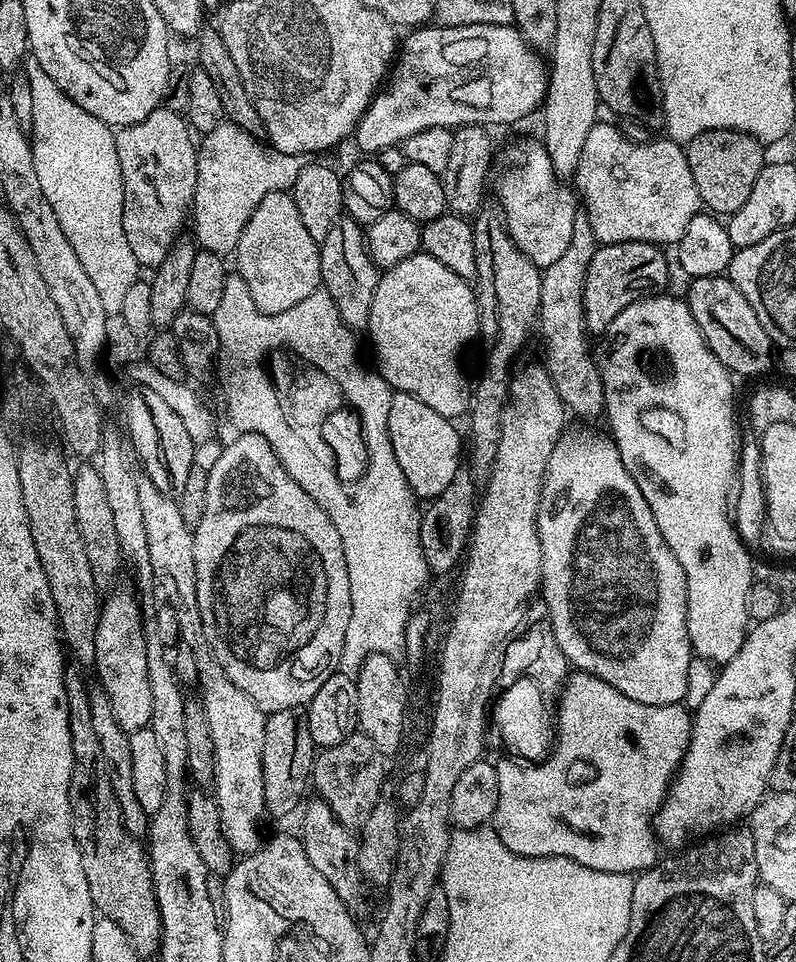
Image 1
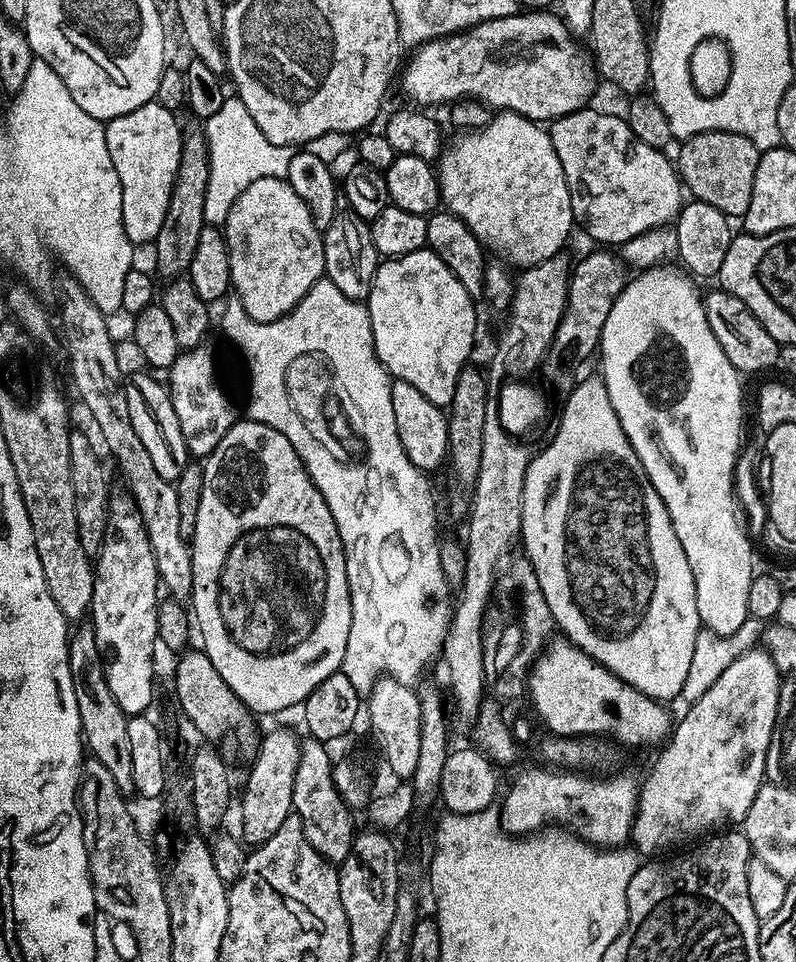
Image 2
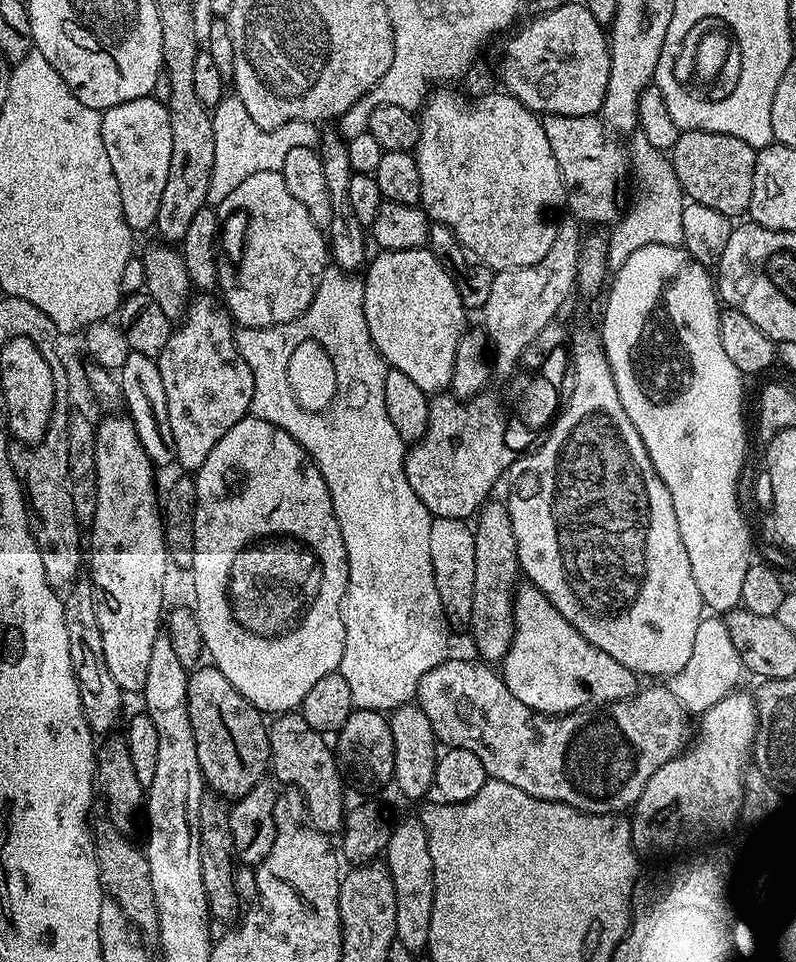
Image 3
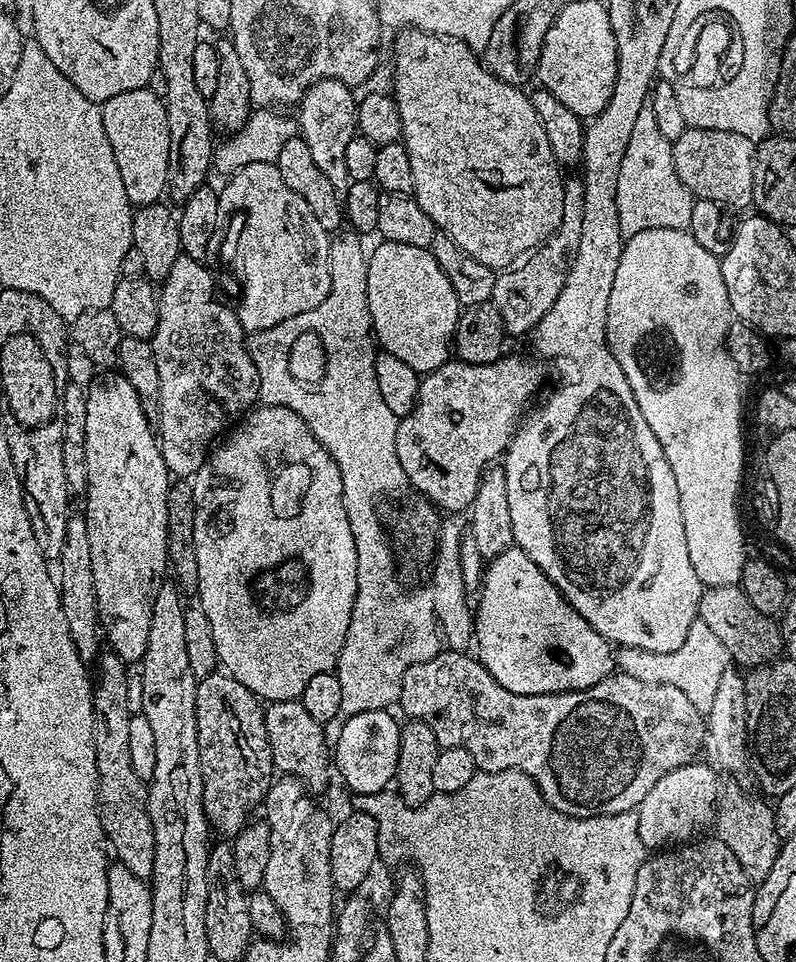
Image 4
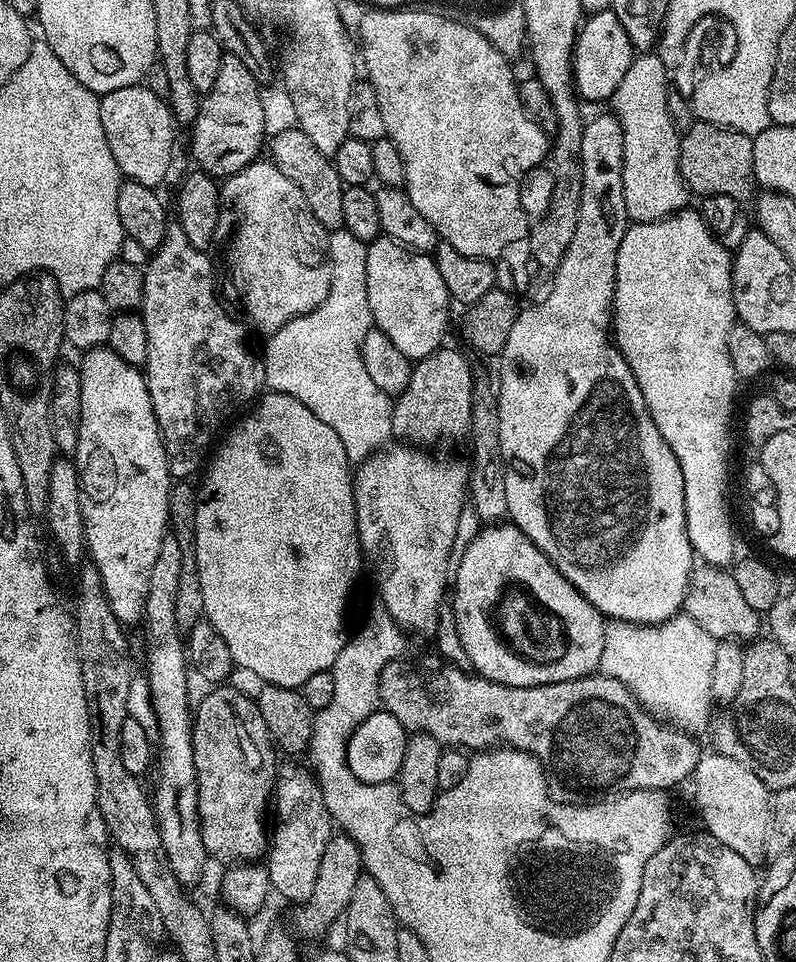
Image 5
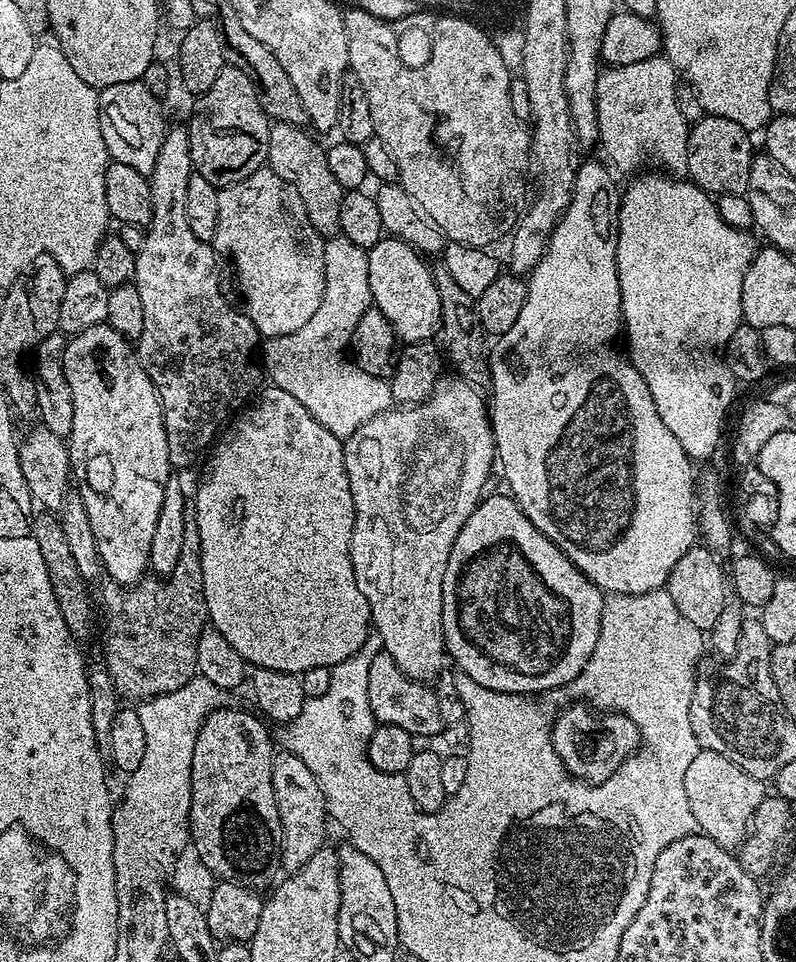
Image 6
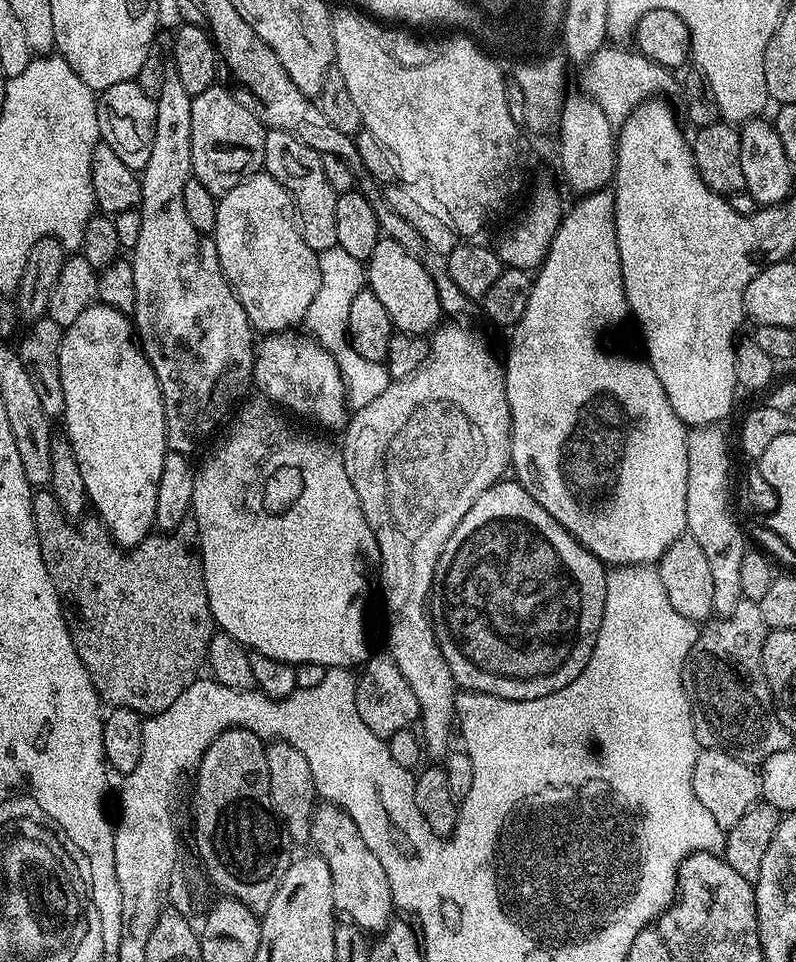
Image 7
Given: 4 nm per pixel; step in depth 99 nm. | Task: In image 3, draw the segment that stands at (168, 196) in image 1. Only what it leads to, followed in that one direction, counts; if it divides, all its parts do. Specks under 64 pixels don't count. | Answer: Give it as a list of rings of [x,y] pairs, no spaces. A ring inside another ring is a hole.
[[[150,96],[134,98],[130,102],[122,102],[113,108],[103,109],[102,146],[106,146],[106,155],[110,158],[110,170],[114,170],[114,178],[118,178],[118,194],[122,194],[122,214],[133,233],[140,234],[153,227],[158,218],[158,206],[162,206],[162,190],[166,186],[166,174],[170,174],[170,114],[167,103]]]

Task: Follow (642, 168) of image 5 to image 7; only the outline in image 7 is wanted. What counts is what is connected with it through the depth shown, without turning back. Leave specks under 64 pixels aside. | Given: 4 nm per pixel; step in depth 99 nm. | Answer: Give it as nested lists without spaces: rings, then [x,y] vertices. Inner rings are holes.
[[[605,46],[591,57],[583,69],[585,93],[594,97],[614,128],[622,126],[638,105],[658,95],[667,96],[678,88],[678,80],[676,84],[671,69],[646,58],[638,50],[631,51]]]

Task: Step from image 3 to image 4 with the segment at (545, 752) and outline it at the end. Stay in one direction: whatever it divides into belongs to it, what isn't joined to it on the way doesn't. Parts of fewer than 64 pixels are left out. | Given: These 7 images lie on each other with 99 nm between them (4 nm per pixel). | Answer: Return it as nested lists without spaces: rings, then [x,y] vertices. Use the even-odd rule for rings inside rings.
[[[464,650],[443,651],[437,656],[430,657],[429,660],[427,658],[417,660],[414,666],[410,666],[410,670],[406,670],[406,674],[402,678],[398,708],[405,712],[405,717],[426,722],[426,726],[430,726],[430,730],[434,730],[441,748],[462,746],[466,750],[470,750],[470,754],[474,754],[474,762],[479,771],[501,772],[517,768],[520,772],[524,772],[536,783],[538,790],[544,795],[545,802],[554,810],[567,816],[586,818],[587,816],[609,816],[633,811],[642,802],[642,798],[646,798],[646,794],[650,794],[650,789],[654,786],[654,782],[658,782],[658,778],[670,774],[670,770],[674,770],[678,766],[693,763],[699,757],[696,755],[699,754],[700,747],[705,747],[705,717],[696,709],[694,702],[690,702],[690,698],[686,698],[686,694],[682,694],[682,690],[678,690],[678,686],[660,684],[657,680],[634,678],[630,674],[617,671],[613,675],[602,678],[602,682],[598,682],[586,690],[551,692],[550,694],[514,694],[514,690],[506,690],[506,686],[502,686],[502,682],[498,682],[484,669],[483,664],[475,655]]]

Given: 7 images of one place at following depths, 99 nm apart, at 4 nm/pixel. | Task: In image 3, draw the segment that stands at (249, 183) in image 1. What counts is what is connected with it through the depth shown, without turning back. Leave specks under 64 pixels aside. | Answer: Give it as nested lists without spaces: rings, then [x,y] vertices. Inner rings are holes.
[[[234,94],[227,95],[221,100],[212,112],[212,125],[214,126],[214,169],[211,171],[210,187],[207,191],[208,204],[219,206],[225,200],[227,194],[244,182],[250,174],[258,172],[279,171],[286,156],[290,154],[290,144],[296,140],[296,126],[288,123],[276,128],[274,131],[266,131],[258,126],[246,111],[246,106],[242,105],[240,99]]]

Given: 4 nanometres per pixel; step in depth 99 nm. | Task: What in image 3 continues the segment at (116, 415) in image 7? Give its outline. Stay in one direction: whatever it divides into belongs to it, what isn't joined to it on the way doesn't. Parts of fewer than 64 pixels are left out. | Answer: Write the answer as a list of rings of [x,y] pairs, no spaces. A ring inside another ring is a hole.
[[[127,415],[108,416],[96,424],[96,449],[94,466],[98,478],[98,502],[94,510],[94,522],[90,529],[92,553],[87,553],[86,564],[92,567],[92,596],[96,600],[98,630],[102,630],[102,654],[106,654],[106,666],[125,694],[143,693],[146,686],[146,670],[150,667],[150,654],[154,642],[162,634],[162,613],[165,611],[164,583],[170,573],[170,561],[164,541],[162,500],[156,496],[156,473],[151,458],[139,441],[135,426]]]

